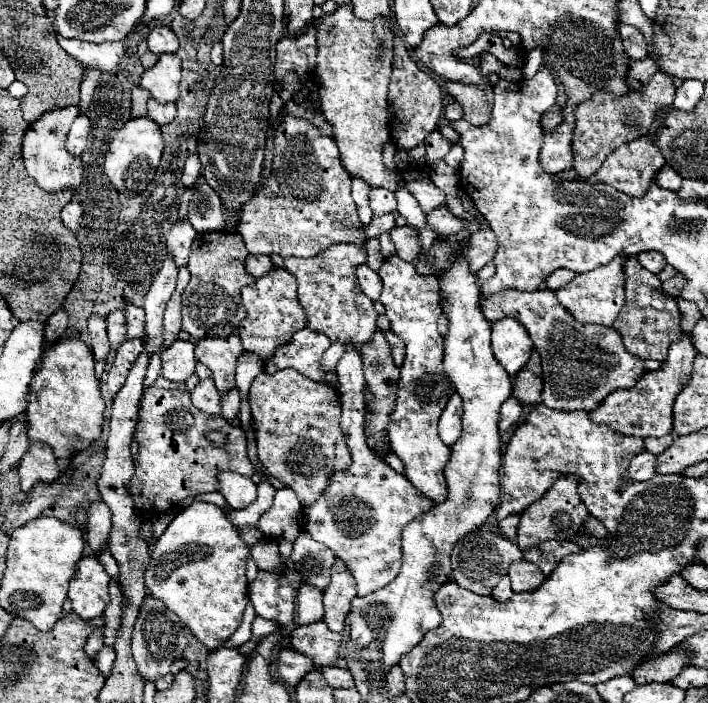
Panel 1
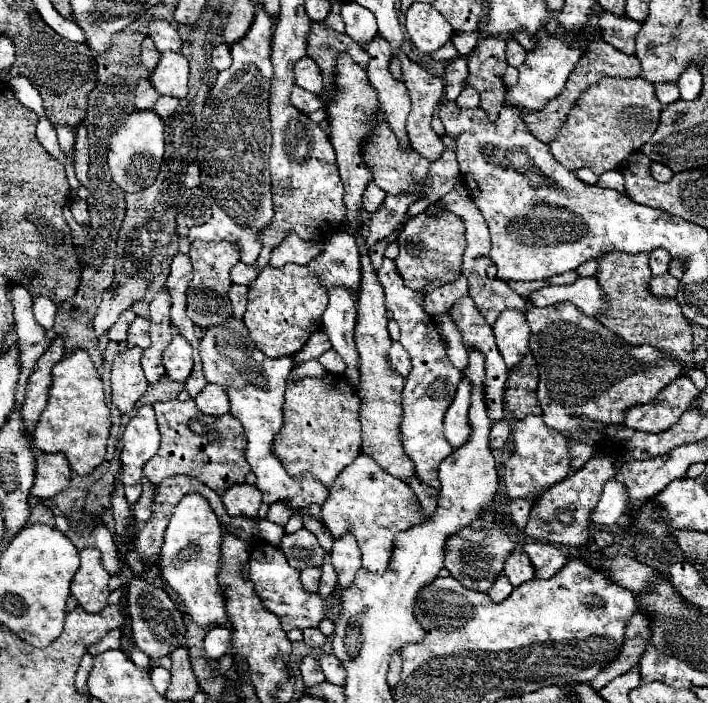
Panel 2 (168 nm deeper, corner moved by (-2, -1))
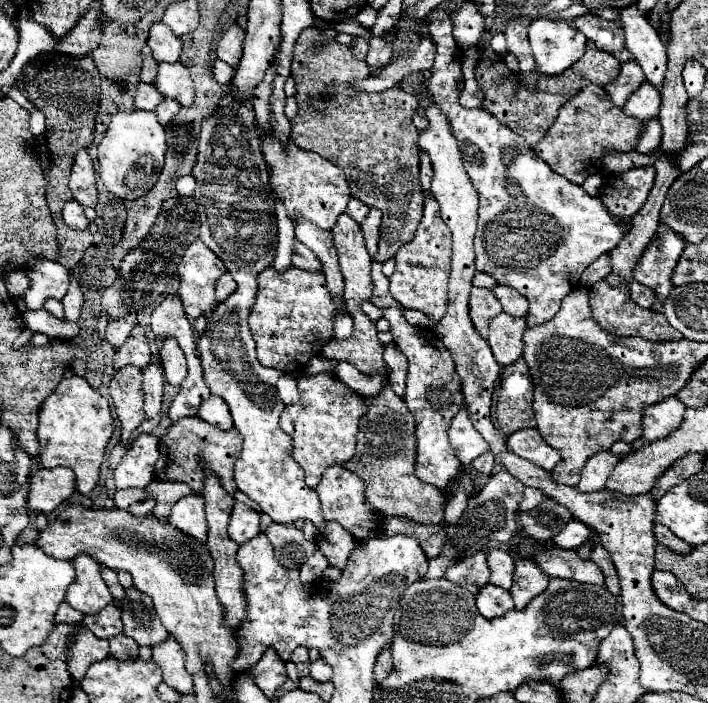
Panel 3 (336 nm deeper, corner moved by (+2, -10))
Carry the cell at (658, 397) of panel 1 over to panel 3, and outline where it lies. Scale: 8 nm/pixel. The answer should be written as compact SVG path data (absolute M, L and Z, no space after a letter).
M668 397L660 403L650 405L642 417L642 437L644 445L668 437L682 423L686 405L678 397Z

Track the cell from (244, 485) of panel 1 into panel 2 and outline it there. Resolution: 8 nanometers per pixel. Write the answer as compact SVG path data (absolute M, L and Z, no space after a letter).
M236 484L232 488L226 490L226 494L222 496L224 508L228 512L228 516L232 518L258 518L258 508L262 504L262 494L256 486L250 484Z

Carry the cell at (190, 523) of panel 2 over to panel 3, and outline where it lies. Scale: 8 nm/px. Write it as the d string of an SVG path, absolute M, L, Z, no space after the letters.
M200 495L182 497L172 507L168 523L174 525L184 535L196 539L198 543L206 543L208 527L206 527L206 515L204 515L204 499Z

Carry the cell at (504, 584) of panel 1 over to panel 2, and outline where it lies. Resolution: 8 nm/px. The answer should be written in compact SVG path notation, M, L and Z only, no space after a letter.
M500 574L498 578L496 578L496 582L490 586L490 590L486 592L488 596L490 596L490 600L492 602L502 602L502 600L506 600L508 596L510 596L510 592L514 590L514 586L508 582L508 578L504 576L504 574Z

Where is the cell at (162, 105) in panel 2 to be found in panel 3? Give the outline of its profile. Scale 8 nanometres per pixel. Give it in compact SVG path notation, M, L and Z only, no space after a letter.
M164 99L158 107L156 107L156 117L158 117L158 121L162 123L162 125L166 125L176 113L180 111L180 105L174 101L174 99Z

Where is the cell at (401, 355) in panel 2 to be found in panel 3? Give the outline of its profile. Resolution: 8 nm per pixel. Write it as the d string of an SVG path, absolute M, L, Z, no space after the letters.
M392 343L392 345L386 345L386 351L384 351L384 359L386 359L386 365L388 365L388 371L390 371L390 383L392 383L392 389L396 391L396 395L404 395L404 387L406 387L406 377L408 377L408 363L406 363L406 357L404 353Z

